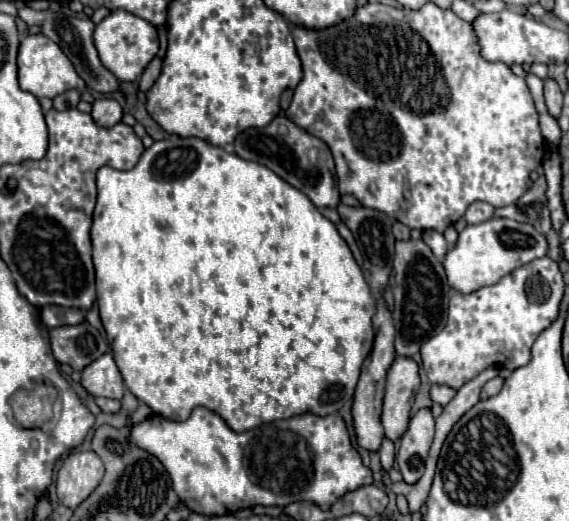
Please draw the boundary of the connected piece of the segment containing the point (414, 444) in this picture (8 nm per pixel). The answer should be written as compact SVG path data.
M420 409L410 419L410 425L402 435L400 449L396 455L400 473L408 485L414 485L422 477L432 439L434 439L434 417L430 415L430 409Z

